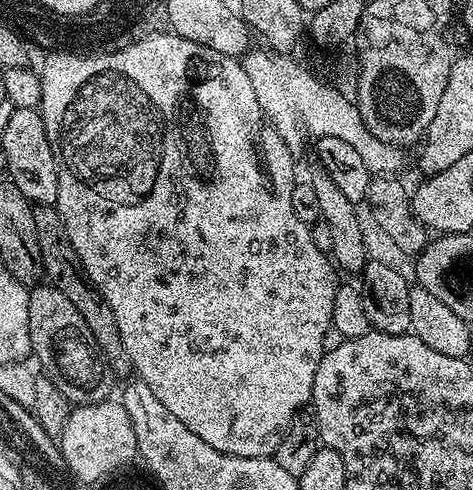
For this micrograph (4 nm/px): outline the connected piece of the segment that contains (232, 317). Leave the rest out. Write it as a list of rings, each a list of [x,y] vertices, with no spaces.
[[[172,33],[136,44],[137,47],[120,56],[75,59],[61,55],[49,59],[45,66],[45,105],[40,112],[57,162],[59,193],[55,206],[59,217],[63,217],[71,245],[75,245],[86,279],[105,298],[105,306],[115,313],[115,325],[119,325],[132,370],[149,386],[151,393],[195,437],[203,437],[211,449],[239,457],[271,457],[279,449],[285,431],[298,418],[297,410],[313,398],[315,369],[319,369],[319,361],[326,353],[323,337],[327,337],[327,329],[333,326],[331,309],[335,305],[339,271],[332,258],[326,252],[324,255],[313,240],[310,224],[301,221],[291,205],[295,177],[290,144],[265,119],[240,58],[207,49]]]

